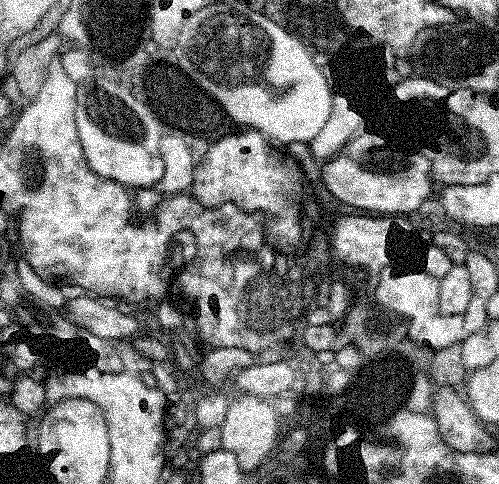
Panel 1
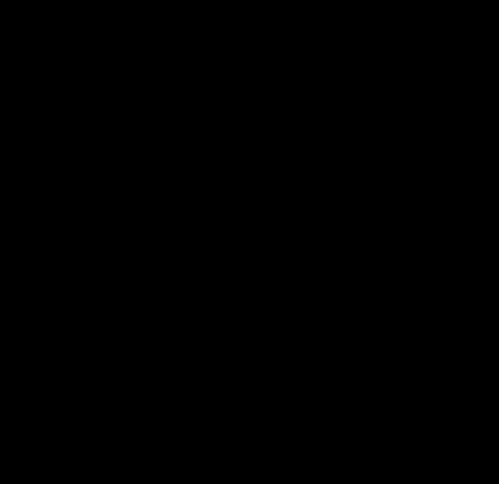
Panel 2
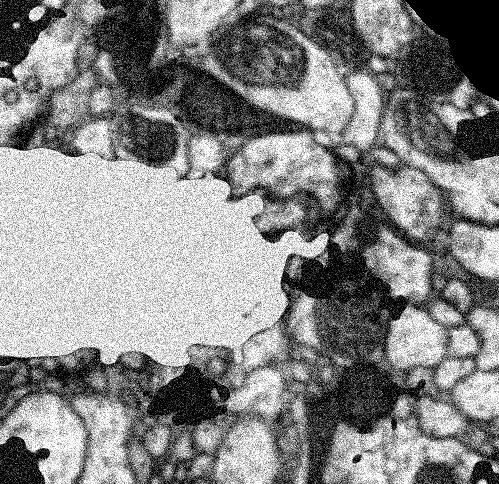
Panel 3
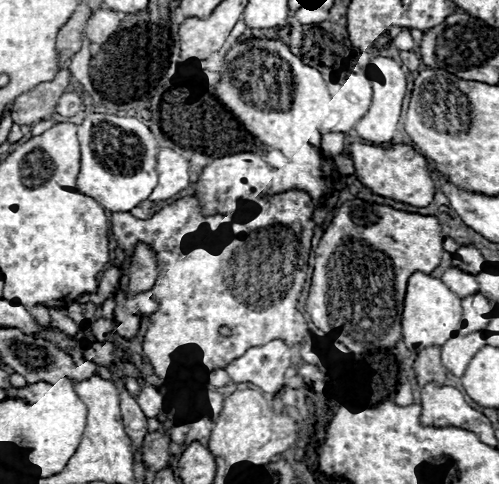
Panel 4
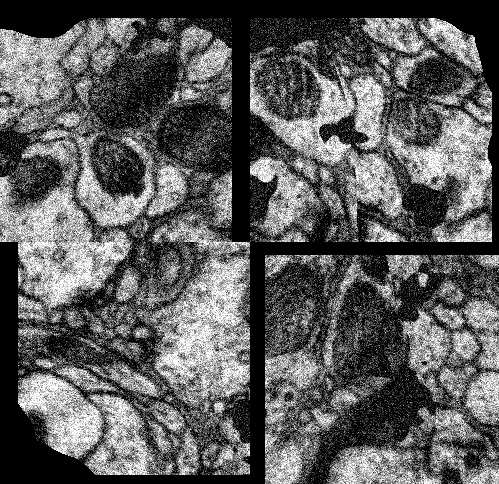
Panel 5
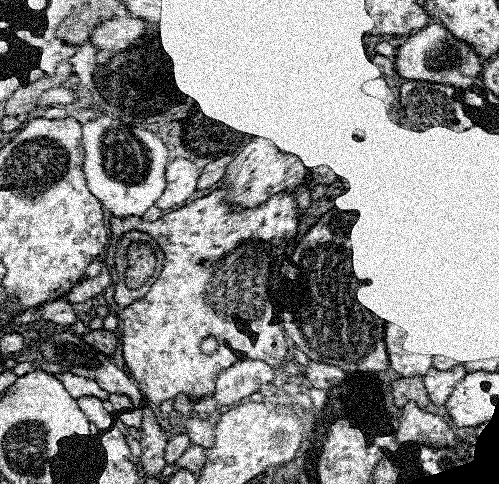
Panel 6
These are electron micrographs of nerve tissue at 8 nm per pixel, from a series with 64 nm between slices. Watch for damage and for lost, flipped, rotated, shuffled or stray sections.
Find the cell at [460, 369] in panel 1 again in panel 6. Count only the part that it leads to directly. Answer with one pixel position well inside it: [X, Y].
[409, 389]

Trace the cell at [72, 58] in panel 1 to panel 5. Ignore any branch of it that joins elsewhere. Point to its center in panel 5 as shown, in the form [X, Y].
[70, 119]

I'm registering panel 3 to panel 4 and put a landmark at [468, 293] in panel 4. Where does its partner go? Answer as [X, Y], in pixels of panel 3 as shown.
[452, 330]

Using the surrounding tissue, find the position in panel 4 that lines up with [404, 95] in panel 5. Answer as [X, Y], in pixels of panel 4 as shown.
[428, 75]

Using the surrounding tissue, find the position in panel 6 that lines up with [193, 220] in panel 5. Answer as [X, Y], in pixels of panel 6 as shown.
[200, 205]

